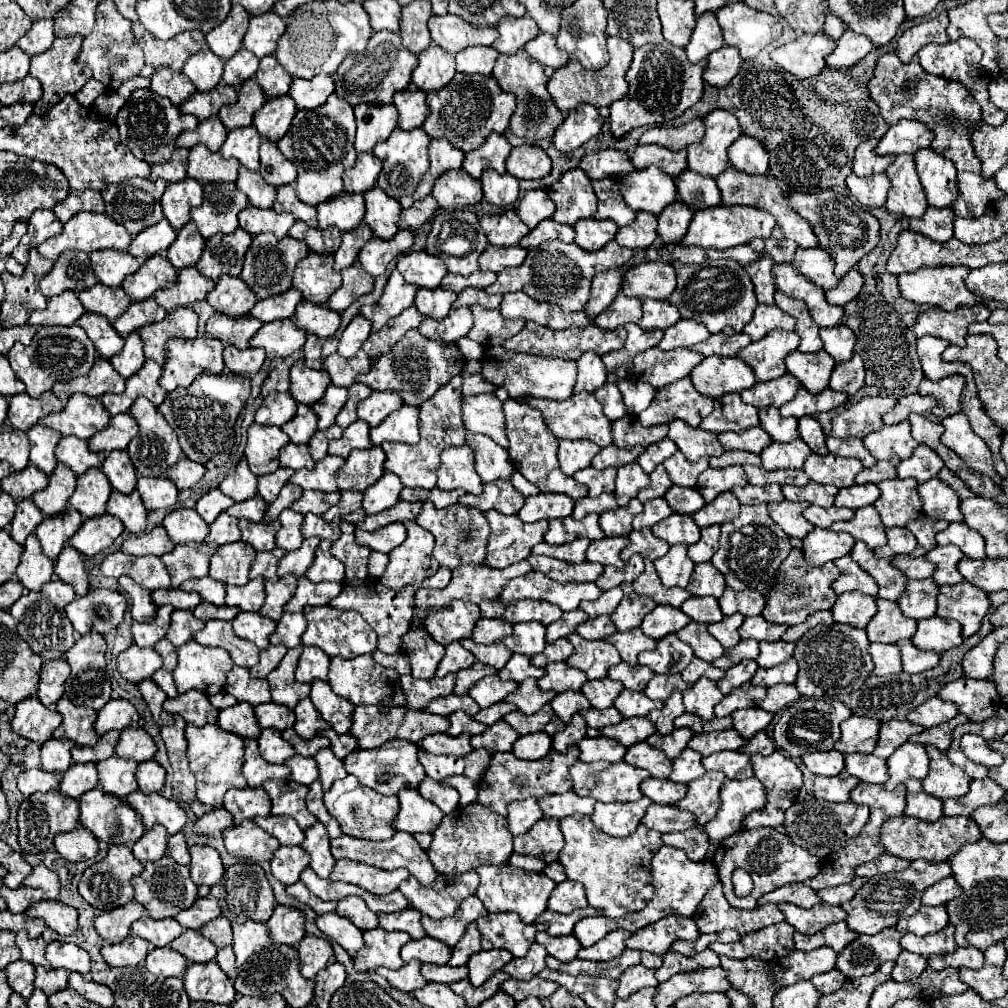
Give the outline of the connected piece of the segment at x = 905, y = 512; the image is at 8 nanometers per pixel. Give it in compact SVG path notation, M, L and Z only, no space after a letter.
M894 478L880 482L880 498L874 502L884 526L906 526L908 522L922 516L922 502L916 490L918 482L914 478Z

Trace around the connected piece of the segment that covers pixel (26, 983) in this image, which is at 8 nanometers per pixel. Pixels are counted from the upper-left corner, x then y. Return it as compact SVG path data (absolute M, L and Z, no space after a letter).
M18 960L6 966L6 978L14 992L24 998L30 998L34 992L34 964Z

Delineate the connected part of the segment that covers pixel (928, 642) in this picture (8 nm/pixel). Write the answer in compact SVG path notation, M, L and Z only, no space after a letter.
M926 618L918 622L918 630L912 636L912 642L920 650L946 652L962 644L962 624L948 618Z

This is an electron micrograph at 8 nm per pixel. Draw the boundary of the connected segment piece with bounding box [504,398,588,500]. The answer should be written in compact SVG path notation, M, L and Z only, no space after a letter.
M508 398L504 402L504 418L506 418L506 438L510 442L510 446L508 446L510 460L514 462L516 470L520 474L524 474L526 480L536 484L540 488L540 492L560 492L574 500L584 498L588 494L586 484L576 482L572 476L568 476L560 470L560 464L556 458L558 438L550 432L550 428L546 426L542 412L538 408Z

